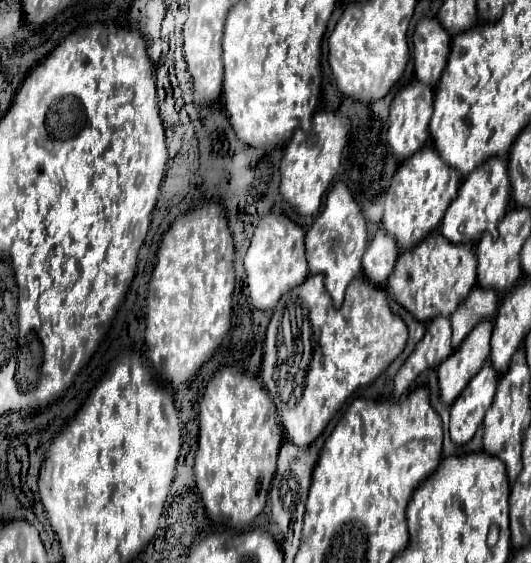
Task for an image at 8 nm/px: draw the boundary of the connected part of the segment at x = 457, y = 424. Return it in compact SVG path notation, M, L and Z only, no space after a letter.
M487 361L477 373L477 377L473 377L473 381L469 381L465 391L457 397L457 401L453 401L449 427L453 443L463 445L475 435L477 427L483 423L485 411L493 403L493 393L499 381L497 377L497 371Z

